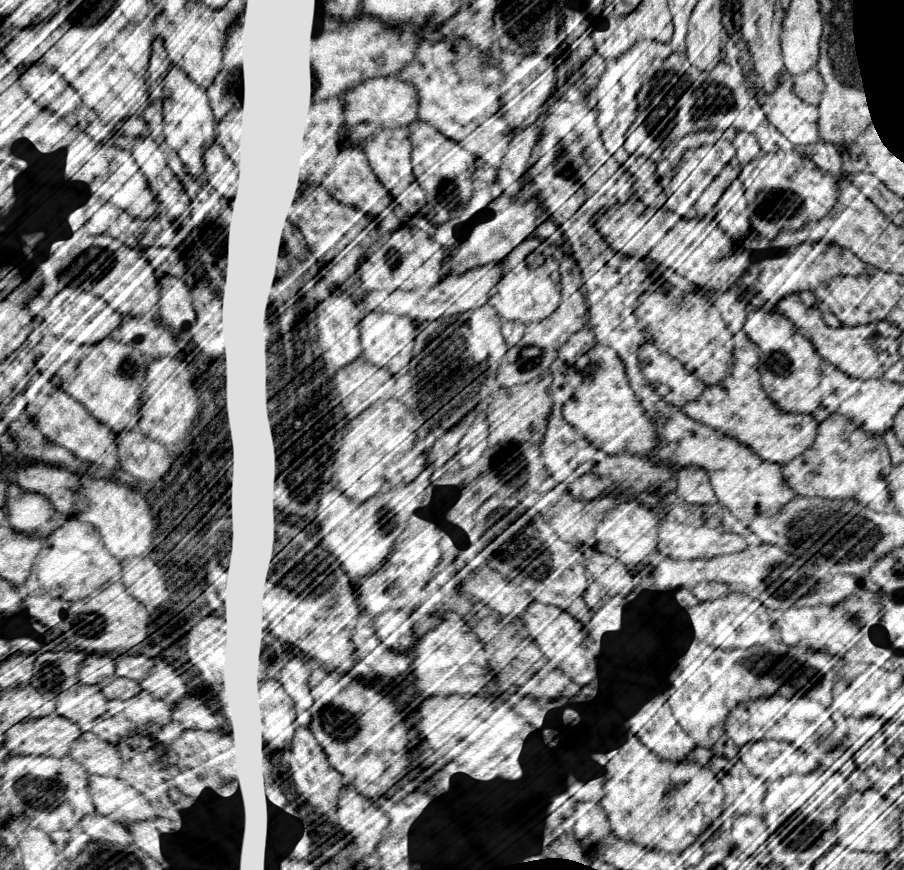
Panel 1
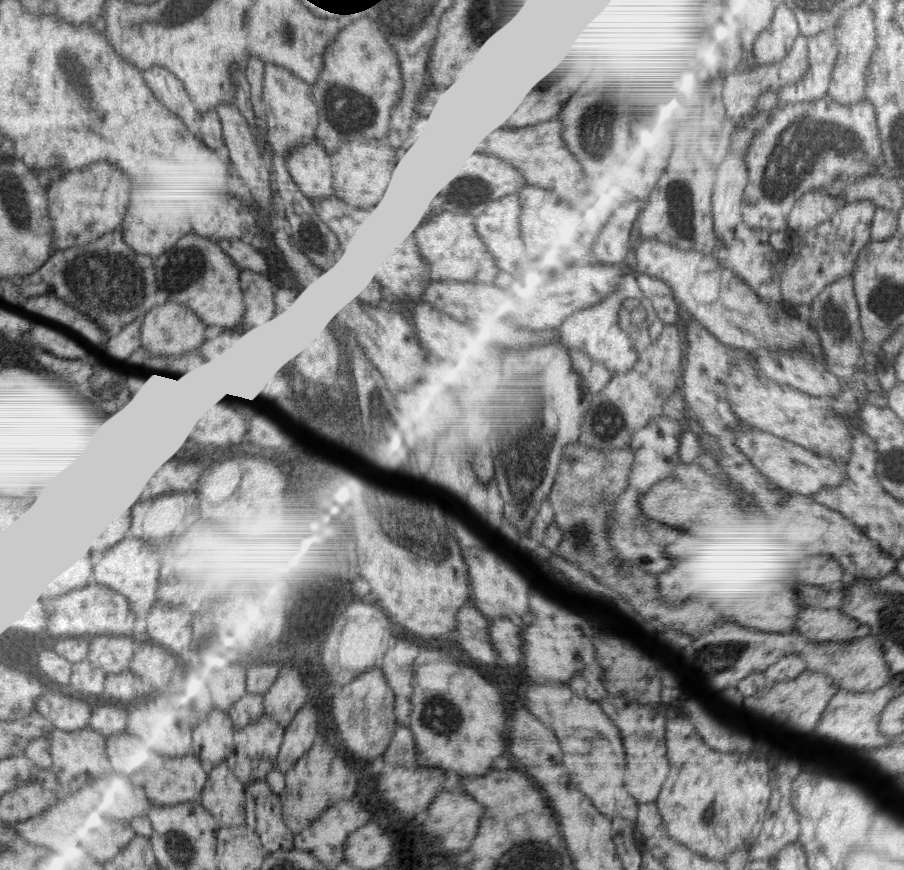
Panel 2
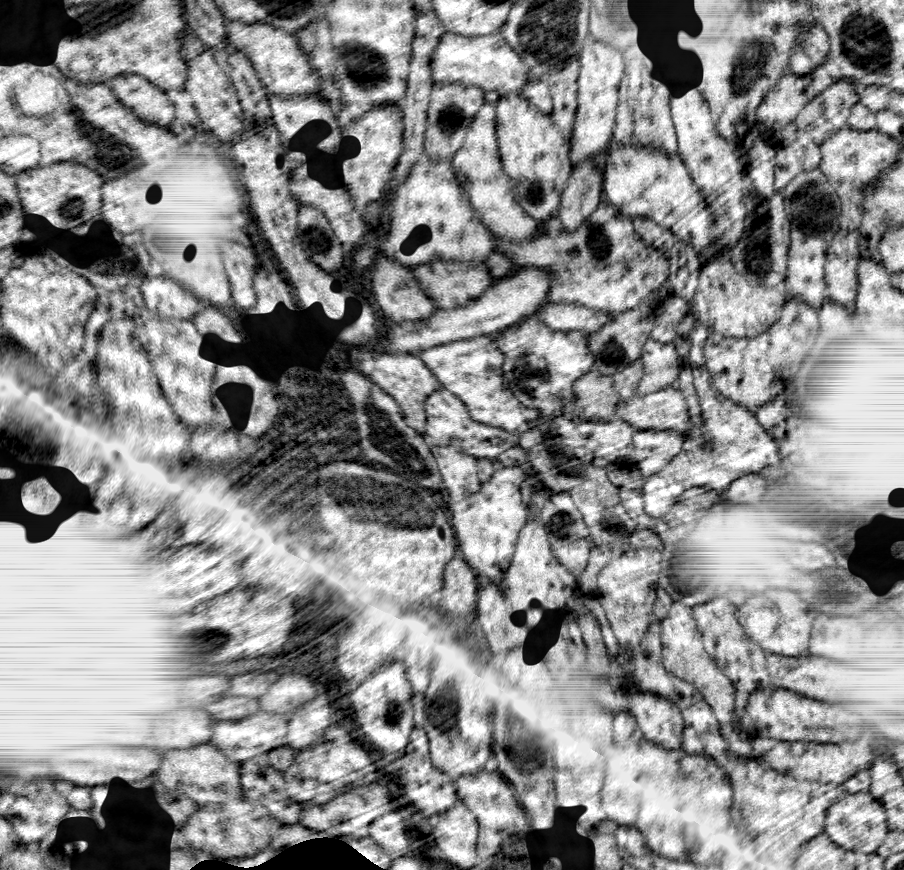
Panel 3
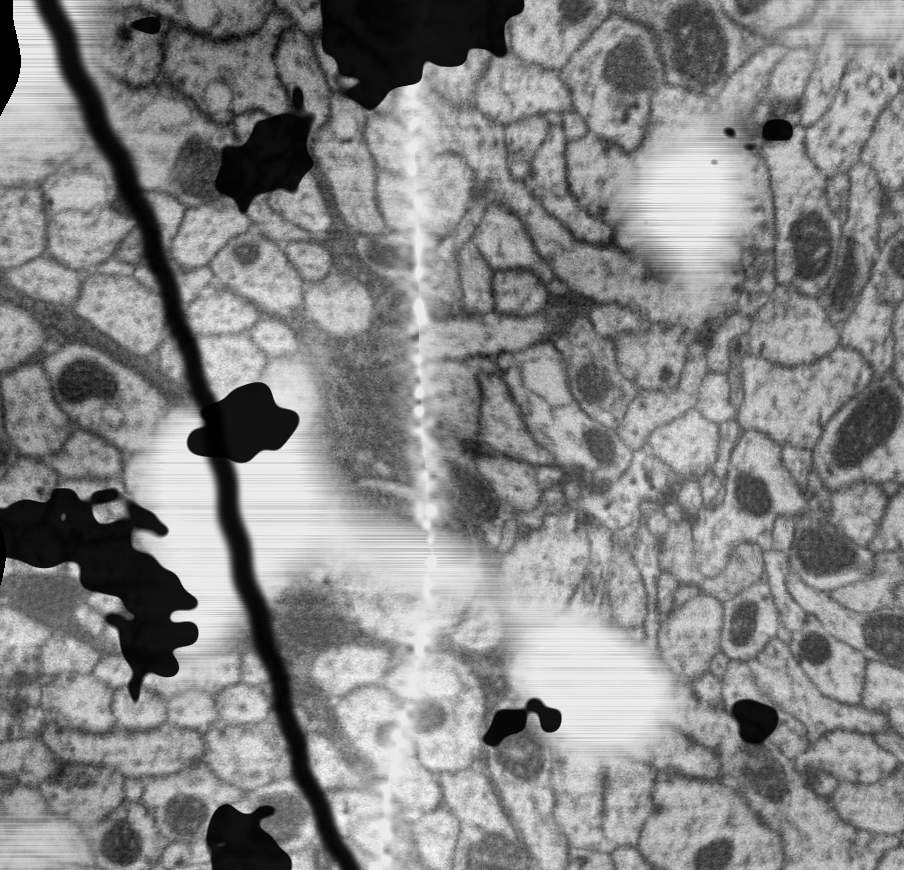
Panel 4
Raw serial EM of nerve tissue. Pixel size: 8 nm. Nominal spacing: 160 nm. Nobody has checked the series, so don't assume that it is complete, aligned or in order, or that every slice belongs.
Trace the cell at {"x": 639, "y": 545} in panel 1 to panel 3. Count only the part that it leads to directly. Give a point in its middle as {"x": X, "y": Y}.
{"x": 833, "y": 592}

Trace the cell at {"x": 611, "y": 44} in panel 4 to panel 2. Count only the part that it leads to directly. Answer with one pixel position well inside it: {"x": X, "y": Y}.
{"x": 596, "y": 116}

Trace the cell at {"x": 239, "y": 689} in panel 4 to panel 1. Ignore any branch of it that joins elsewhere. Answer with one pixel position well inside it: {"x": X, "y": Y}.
{"x": 84, "y": 704}

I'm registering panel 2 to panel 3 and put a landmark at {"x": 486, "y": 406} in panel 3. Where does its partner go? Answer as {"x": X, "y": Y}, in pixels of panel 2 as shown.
{"x": 476, "y": 455}

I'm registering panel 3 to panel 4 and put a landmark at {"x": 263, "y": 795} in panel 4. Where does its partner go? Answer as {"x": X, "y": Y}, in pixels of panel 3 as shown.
{"x": 203, "y": 808}

